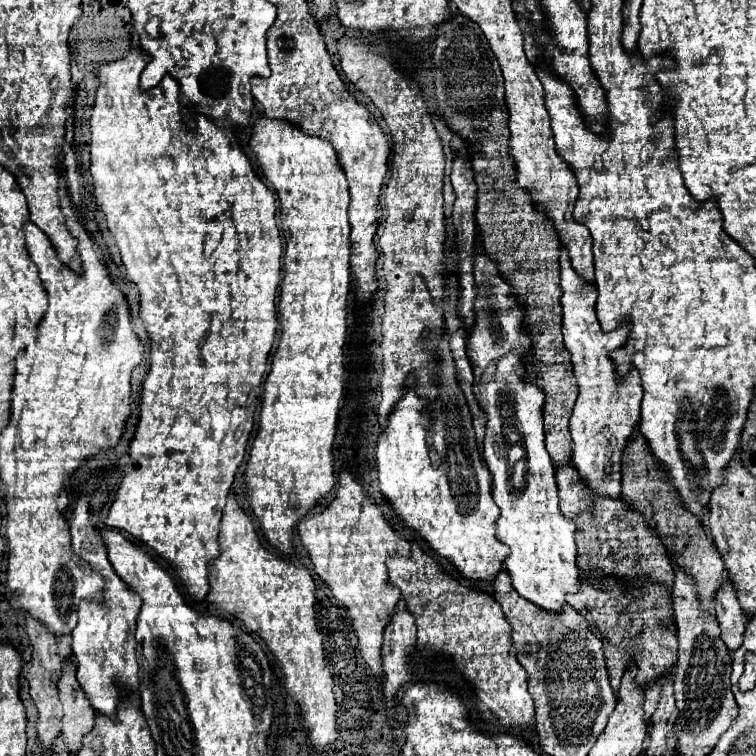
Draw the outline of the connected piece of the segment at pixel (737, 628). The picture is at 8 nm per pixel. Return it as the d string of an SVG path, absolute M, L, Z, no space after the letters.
M724 582L720 586L720 594L716 596L714 604L714 616L720 626L720 638L728 646L728 652L736 652L742 646L746 620L740 612L740 604L736 600L736 590L732 588L732 582Z

